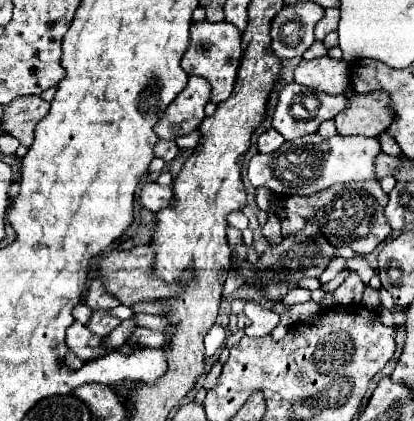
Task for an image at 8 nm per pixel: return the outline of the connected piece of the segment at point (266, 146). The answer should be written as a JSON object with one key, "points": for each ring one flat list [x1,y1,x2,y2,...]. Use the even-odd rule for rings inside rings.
{"points":[[269,128,267,132,263,132,263,134,259,136,259,140,257,140,259,152,263,152,263,154,269,154,269,152,277,150,283,142,285,142,285,140,283,140,283,138,279,136,279,132,275,132,273,128]]}

